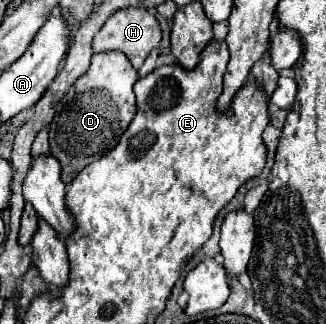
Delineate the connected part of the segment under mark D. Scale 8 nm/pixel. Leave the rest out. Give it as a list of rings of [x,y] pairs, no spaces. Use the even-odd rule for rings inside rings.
[[[99,52],[91,56],[91,68],[87,74],[77,78],[67,96],[55,106],[49,142],[51,154],[63,166],[61,176],[65,184],[71,184],[89,162],[101,158],[113,148],[113,144],[117,144],[137,110],[133,94],[135,82],[137,70],[129,64],[129,58],[123,52]]]

